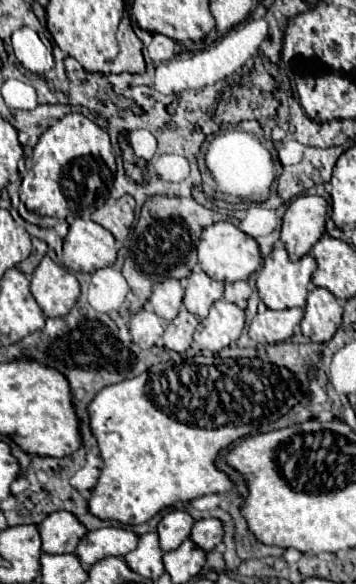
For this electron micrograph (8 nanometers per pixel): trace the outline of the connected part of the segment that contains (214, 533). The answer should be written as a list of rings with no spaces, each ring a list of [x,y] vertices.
[[[217,518],[197,520],[193,524],[193,530],[191,530],[191,540],[199,548],[211,552],[223,540],[223,524],[221,524],[221,520],[217,520]]]

